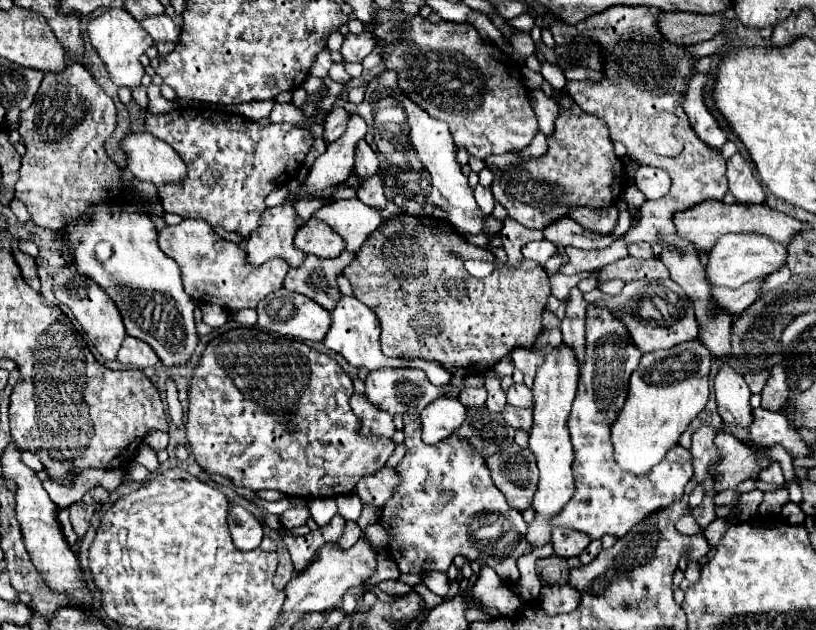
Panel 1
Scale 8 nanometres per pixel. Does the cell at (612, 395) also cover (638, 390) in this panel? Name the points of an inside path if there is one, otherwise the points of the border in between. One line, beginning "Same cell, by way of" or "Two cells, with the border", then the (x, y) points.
Two cells, with the border (644, 353), (641, 356), (637, 369), (631, 374), (625, 405), (617, 421), (614, 421), (614, 424), (611, 426), (611, 440), (614, 450)

